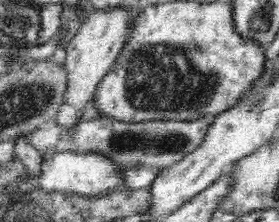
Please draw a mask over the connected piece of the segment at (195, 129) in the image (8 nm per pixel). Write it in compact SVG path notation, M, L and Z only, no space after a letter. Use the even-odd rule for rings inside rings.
M104 114L96 118L78 121L74 126L61 126L54 121L25 134L25 140L41 155L74 152L76 154L99 154L109 158L113 164L158 166L166 169L180 162L185 155L202 146L212 124L212 118L200 117L189 122L181 121L144 121L121 122Z

